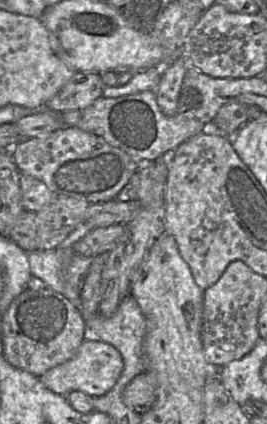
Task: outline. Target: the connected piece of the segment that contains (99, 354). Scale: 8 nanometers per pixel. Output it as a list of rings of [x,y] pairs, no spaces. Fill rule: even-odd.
[[[88,336],[84,338],[76,354],[71,359],[49,369],[39,379],[49,390],[58,395],[80,391],[92,397],[101,397],[114,387],[123,367],[122,356],[112,345],[94,336]]]

